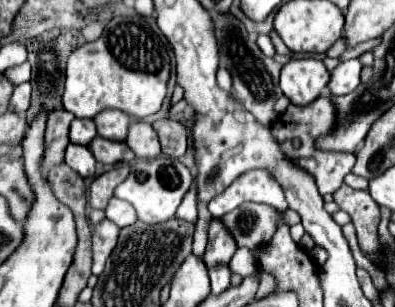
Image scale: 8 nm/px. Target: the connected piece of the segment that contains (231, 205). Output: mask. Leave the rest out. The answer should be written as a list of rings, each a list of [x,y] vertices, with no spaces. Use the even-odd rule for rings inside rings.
[[[261,170],[245,172],[245,176],[237,178],[229,188],[215,196],[215,200],[211,200],[207,208],[215,218],[221,218],[243,202],[263,202],[275,206],[277,210],[287,210],[283,190],[269,172]]]

